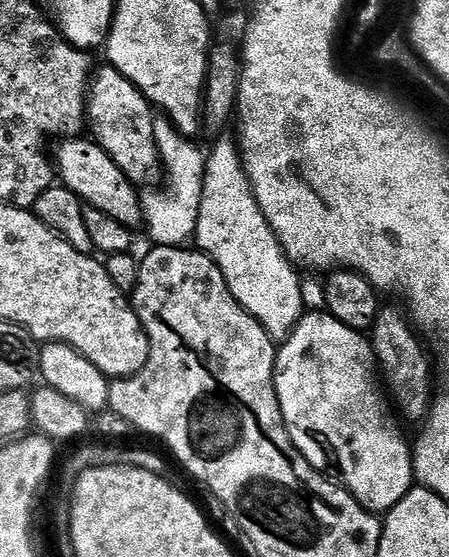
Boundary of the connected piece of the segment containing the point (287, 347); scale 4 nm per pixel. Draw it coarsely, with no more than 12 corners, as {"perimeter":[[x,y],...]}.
{"perimeter":[[309,310],[276,352],[294,445],[364,506],[414,451],[361,332]]}

